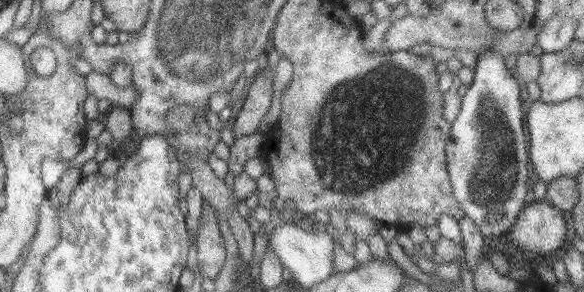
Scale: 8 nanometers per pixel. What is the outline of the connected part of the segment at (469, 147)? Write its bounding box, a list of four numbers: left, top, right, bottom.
[445,49,528,241]

